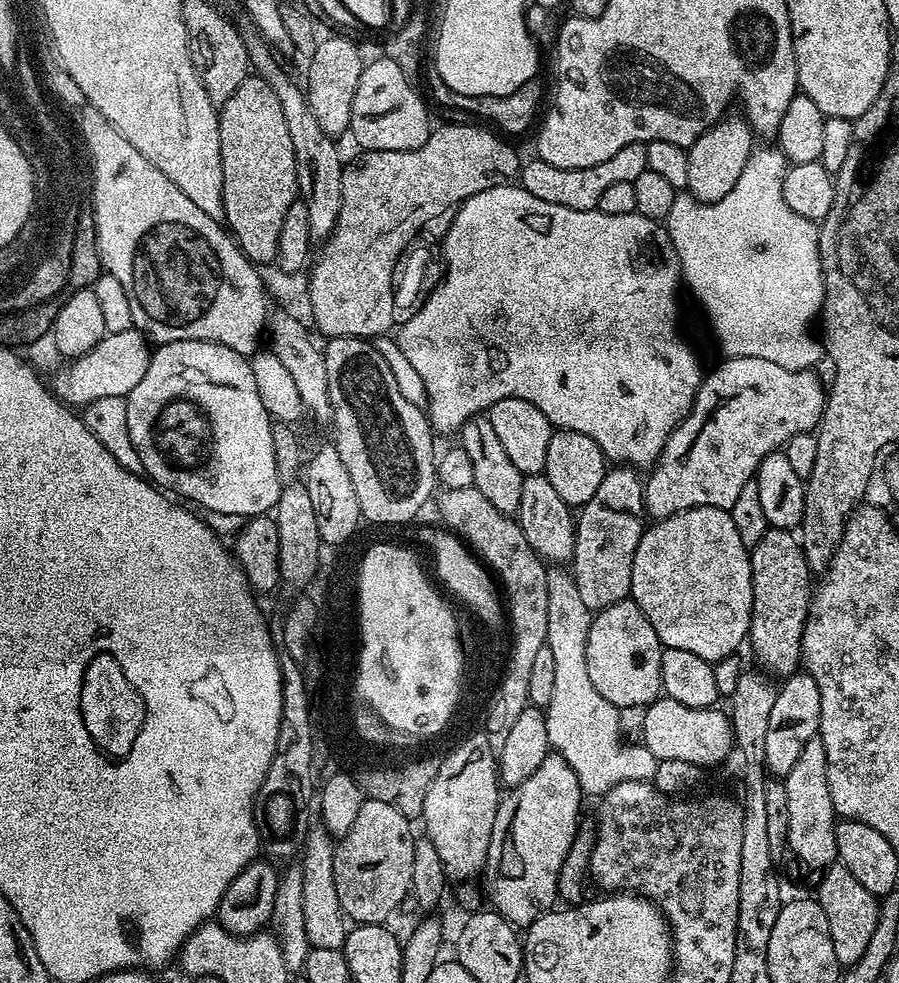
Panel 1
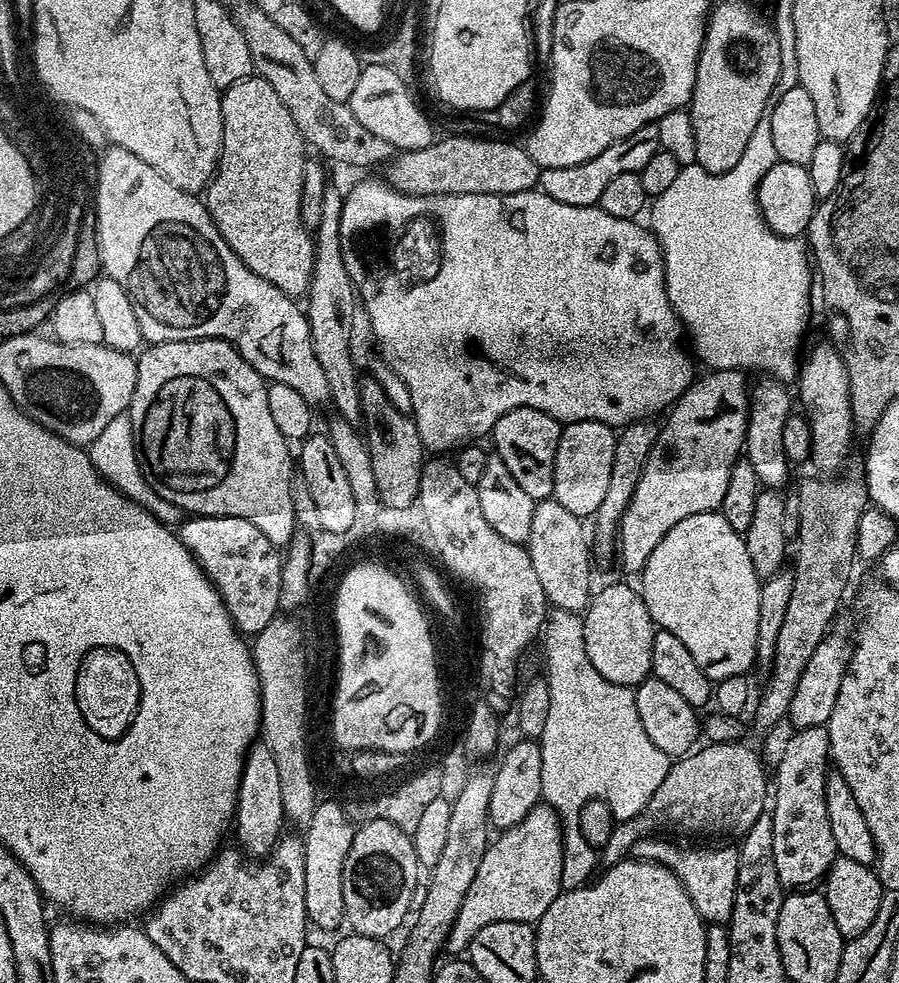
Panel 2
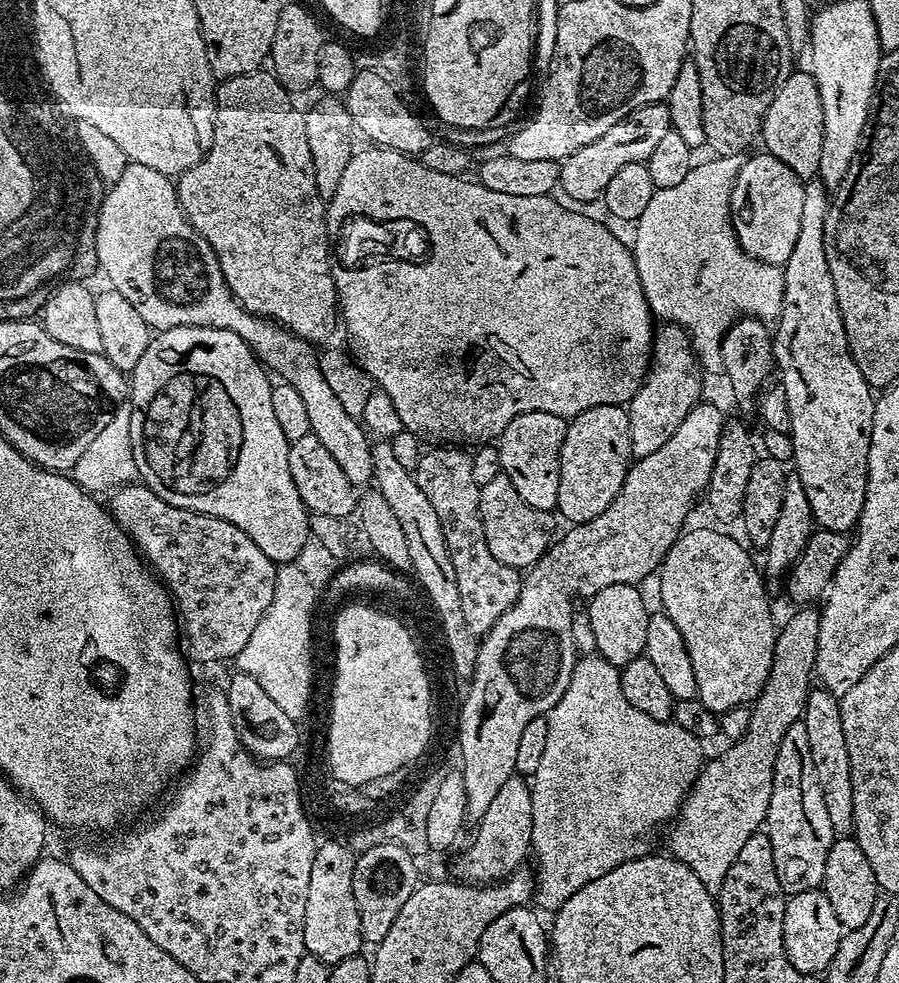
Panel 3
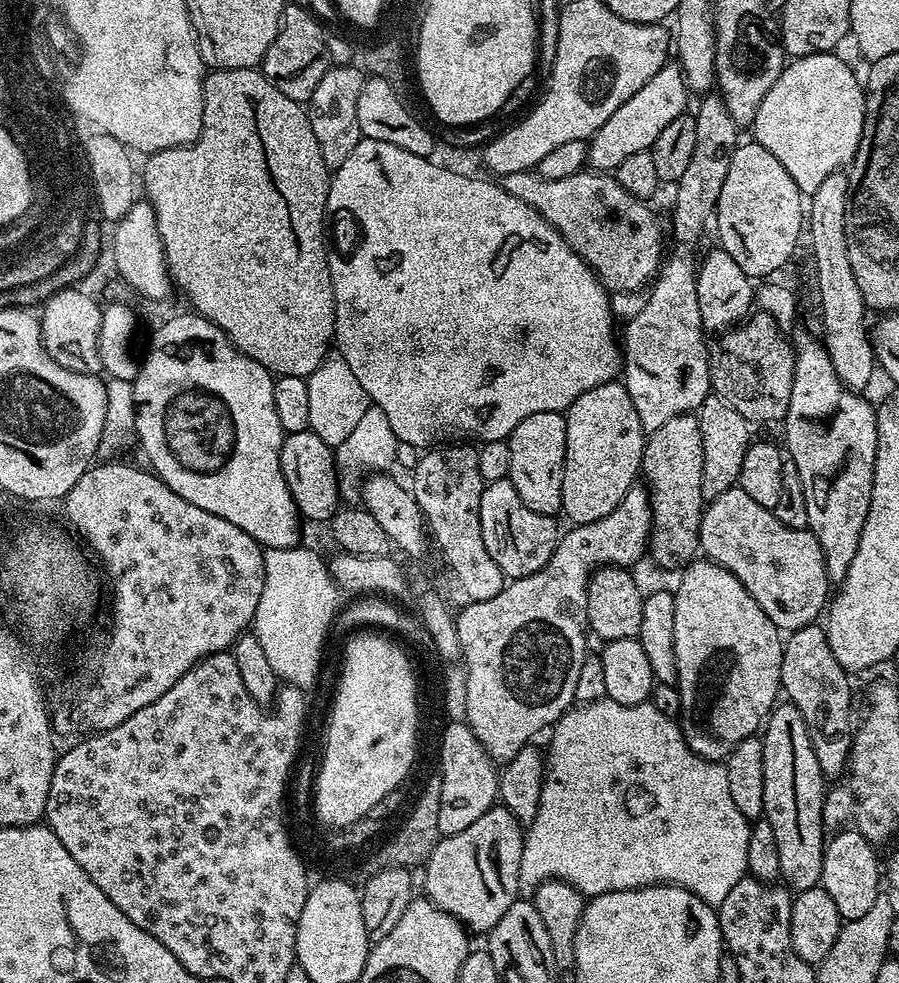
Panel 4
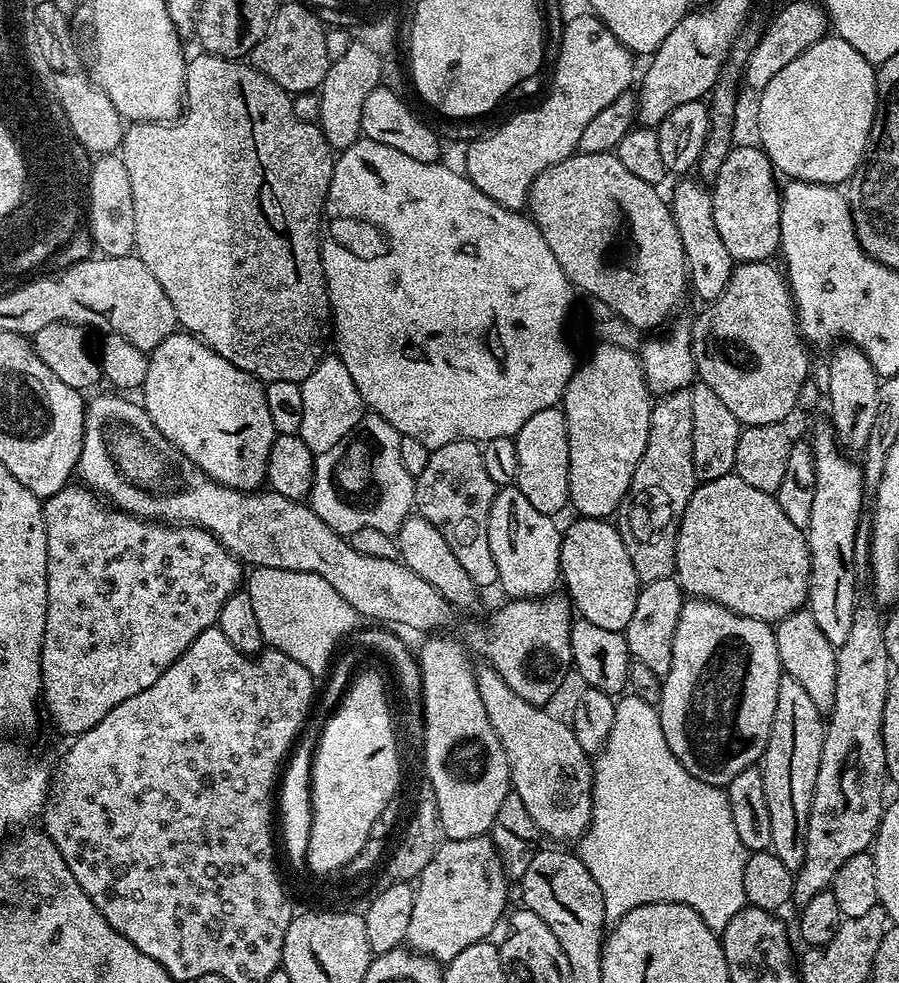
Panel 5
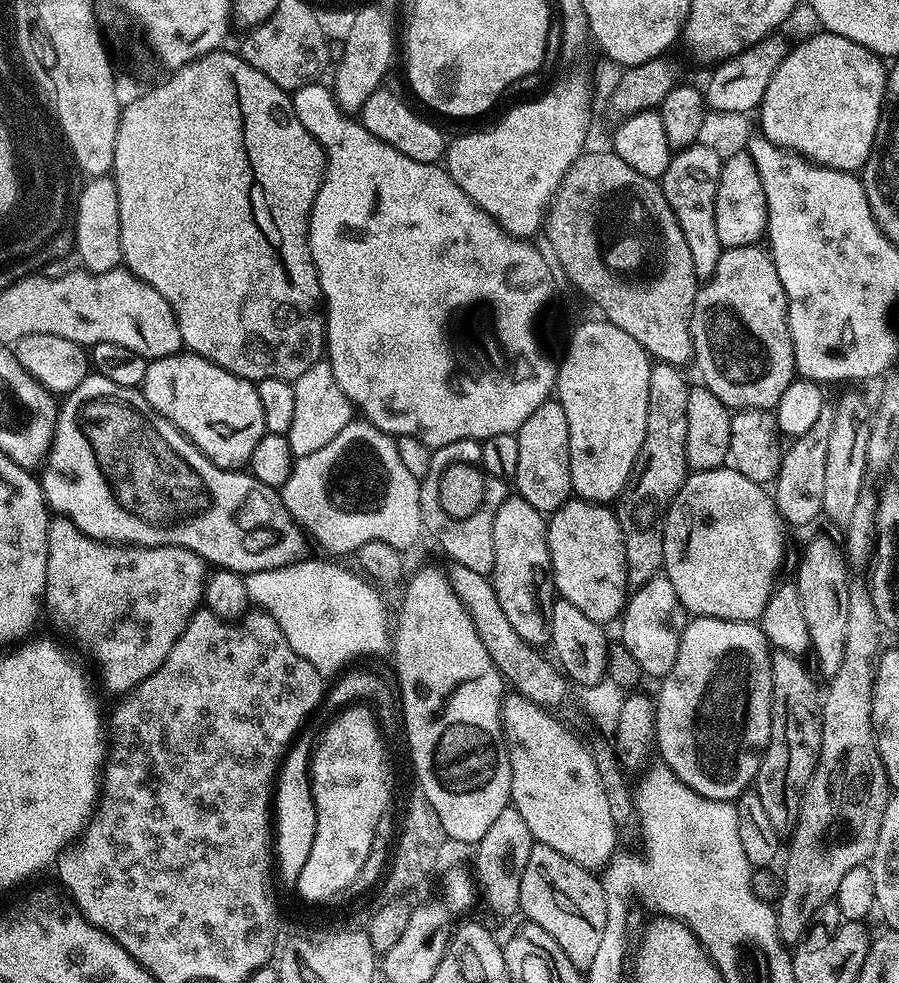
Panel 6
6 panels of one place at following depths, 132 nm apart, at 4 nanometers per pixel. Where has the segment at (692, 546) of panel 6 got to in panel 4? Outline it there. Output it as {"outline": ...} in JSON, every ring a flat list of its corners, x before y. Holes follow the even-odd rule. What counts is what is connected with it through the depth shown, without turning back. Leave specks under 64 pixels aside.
{"outline":[[739,486,707,501,700,523,700,552,718,566,730,570,730,574,734,574,738,582,746,586,750,598,754,598,754,602,762,606,762,614,766,614,766,618,770,618,770,622,774,622,781,633,791,634,802,626,817,623,829,603,829,593,824,593,826,573,818,538,814,538,814,534,807,528,786,526,778,520,773,509,758,506,758,502,754,502,754,498,750,498,750,494,746,494,746,490]]}

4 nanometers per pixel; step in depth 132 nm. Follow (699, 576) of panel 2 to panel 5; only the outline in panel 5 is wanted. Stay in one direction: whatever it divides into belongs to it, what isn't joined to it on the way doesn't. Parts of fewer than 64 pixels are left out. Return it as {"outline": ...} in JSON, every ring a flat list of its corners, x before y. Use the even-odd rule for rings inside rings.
{"outline":[[685,599,678,630,674,630,674,662,670,662,670,670,662,677,658,705,662,734,666,734,666,746,670,746,674,758,678,758,694,778,719,788,738,778,742,770,759,765,774,726,781,675,773,625,740,616,712,600]]}

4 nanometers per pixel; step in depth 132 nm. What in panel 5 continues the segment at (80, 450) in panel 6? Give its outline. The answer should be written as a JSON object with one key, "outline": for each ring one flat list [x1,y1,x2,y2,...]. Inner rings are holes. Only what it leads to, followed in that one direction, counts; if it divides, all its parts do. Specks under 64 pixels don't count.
{"outline":[[112,394,116,396,96,396,93,400,87,401,84,410,84,433,82,434,82,450,80,457,76,463,76,472,79,479,83,481,87,487,93,492,99,494,111,507,120,509,121,512,129,512,132,516,140,516,144,520,155,520,166,524,195,524,197,528,205,528,210,534,214,534,214,538,218,538,218,542,222,542,222,546,226,546,226,550,231,552,241,565,255,566,258,568,281,568,282,570,294,570,295,572,313,572,322,578,326,578,326,582,330,582,330,586,334,586,334,590,338,590,338,594,342,594,342,598,346,598,346,602,350,602,350,606,356,611,357,617,366,619,368,622,383,622,388,626,399,626,401,629,413,628,416,632,428,632,440,630,444,623,454,614,454,608,449,604,446,598,442,598,442,594,438,594,438,590,434,590,434,586,430,586,430,582,426,582,426,578,418,578,418,574,414,574,414,570,410,570,400,560,391,560,390,558,370,558,367,554,358,554,358,550,354,550,354,546,345,537,339,536,334,530,330,530,330,526,326,526,326,522,322,522,322,518,318,518,318,514,314,514,314,510,307,503,291,500,282,494,271,490,257,490,254,492,239,492,236,488,227,488,218,482,214,482,209,476,202,471,198,466,194,466,194,462,190,462,190,458,186,458,186,454,182,454,178,449,164,437,158,430,158,426,154,426,154,422,150,422,150,414,144,409,143,403,132,400,127,400,127,395]]}

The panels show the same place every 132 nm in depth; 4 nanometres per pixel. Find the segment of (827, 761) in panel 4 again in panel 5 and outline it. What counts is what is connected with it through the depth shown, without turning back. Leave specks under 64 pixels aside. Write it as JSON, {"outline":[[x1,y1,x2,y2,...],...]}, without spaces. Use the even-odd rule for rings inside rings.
{"outline":[[807,607,800,608,794,614,779,620,774,625,774,631,783,675,794,678,794,682,799,682,822,714,831,712,834,706,837,649,826,639,826,634,822,634,818,622,814,622,814,614,809,612]]}

